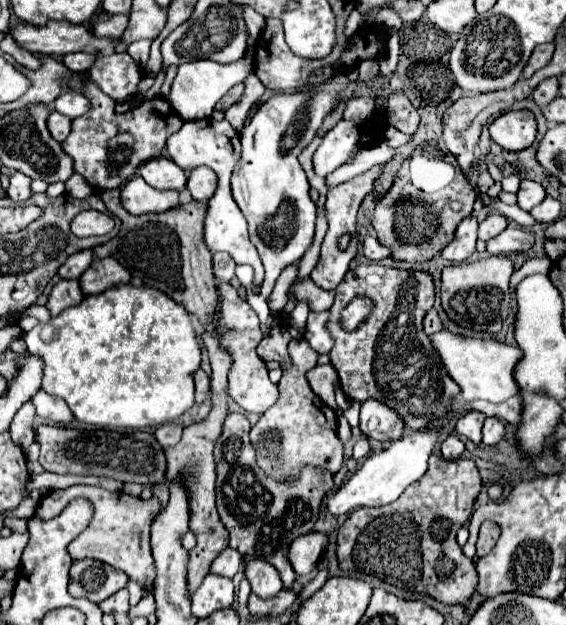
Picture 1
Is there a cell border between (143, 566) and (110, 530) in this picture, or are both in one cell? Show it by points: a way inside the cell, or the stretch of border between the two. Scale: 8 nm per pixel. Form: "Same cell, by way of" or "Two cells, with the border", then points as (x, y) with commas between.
Same cell, by way of (111, 536)

